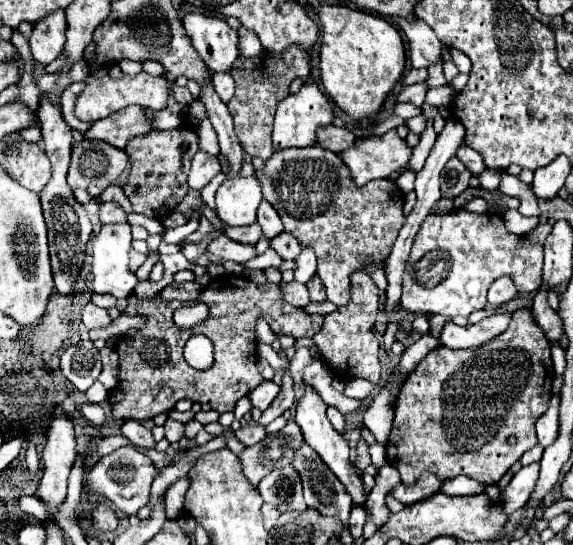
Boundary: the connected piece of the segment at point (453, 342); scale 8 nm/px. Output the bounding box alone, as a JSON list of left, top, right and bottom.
[441,313,511,349]

